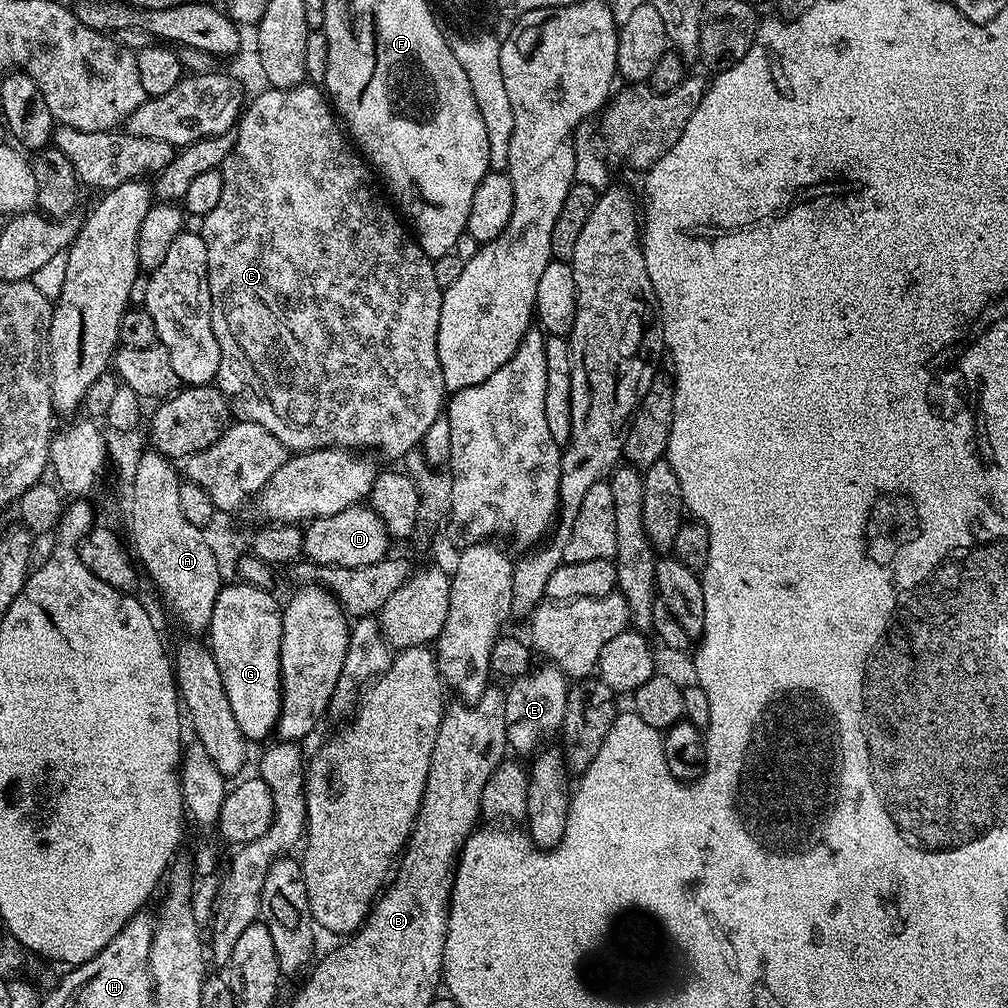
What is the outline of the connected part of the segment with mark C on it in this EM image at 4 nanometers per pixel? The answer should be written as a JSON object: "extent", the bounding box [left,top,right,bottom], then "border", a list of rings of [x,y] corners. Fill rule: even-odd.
{"extent":[198,82,446,461],"border":[[[307,82],[300,84],[296,88],[269,87],[267,91],[262,93],[261,96],[254,97],[253,100],[251,97],[250,103],[240,114],[240,119],[234,129],[236,133],[234,150],[230,150],[230,154],[224,159],[223,165],[220,168],[220,173],[222,174],[222,199],[218,202],[218,206],[214,206],[214,210],[210,210],[210,214],[203,216],[204,225],[201,226],[198,233],[208,247],[208,285],[210,286],[210,294],[212,295],[212,325],[214,326],[214,334],[218,338],[218,346],[220,347],[220,365],[218,366],[218,374],[214,381],[215,387],[219,388],[220,393],[228,400],[231,415],[237,421],[245,420],[246,422],[254,422],[258,426],[268,427],[270,434],[274,434],[274,438],[278,438],[278,442],[282,442],[285,448],[291,450],[293,453],[313,452],[319,448],[346,448],[349,450],[372,450],[368,448],[377,448],[382,455],[399,461],[407,452],[413,451],[419,445],[416,443],[419,442],[420,436],[426,435],[435,426],[436,415],[439,412],[441,415],[442,409],[446,404],[444,375],[442,374],[442,366],[438,358],[438,350],[436,349],[442,290],[434,278],[434,261],[421,250],[415,235],[409,229],[408,232],[404,229],[405,221],[398,215],[397,209],[393,205],[392,209],[380,197],[380,192],[376,189],[375,182],[372,181],[372,176],[374,177],[373,169],[366,163],[363,155],[346,139],[345,133],[342,131],[341,125],[334,115],[334,108],[326,99],[325,93],[317,85]],[[250,356],[254,360],[258,360],[258,362],[262,360],[266,364],[266,380],[262,384],[260,382],[254,382],[254,378],[248,380],[248,360],[250,360]],[[270,362],[274,362],[274,374],[268,374]]]}

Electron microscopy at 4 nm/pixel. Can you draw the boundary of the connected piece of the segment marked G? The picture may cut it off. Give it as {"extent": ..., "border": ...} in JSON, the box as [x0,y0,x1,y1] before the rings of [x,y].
{"extent":[206,582,283,742],"border":[[[233,582],[221,587],[214,602],[214,614],[208,623],[206,643],[212,649],[212,657],[222,674],[222,686],[226,686],[226,699],[234,710],[234,718],[242,734],[250,742],[267,741],[273,735],[279,722],[280,714],[280,651],[282,650],[283,614],[282,604],[276,601],[267,588],[256,588],[253,585]]]}

